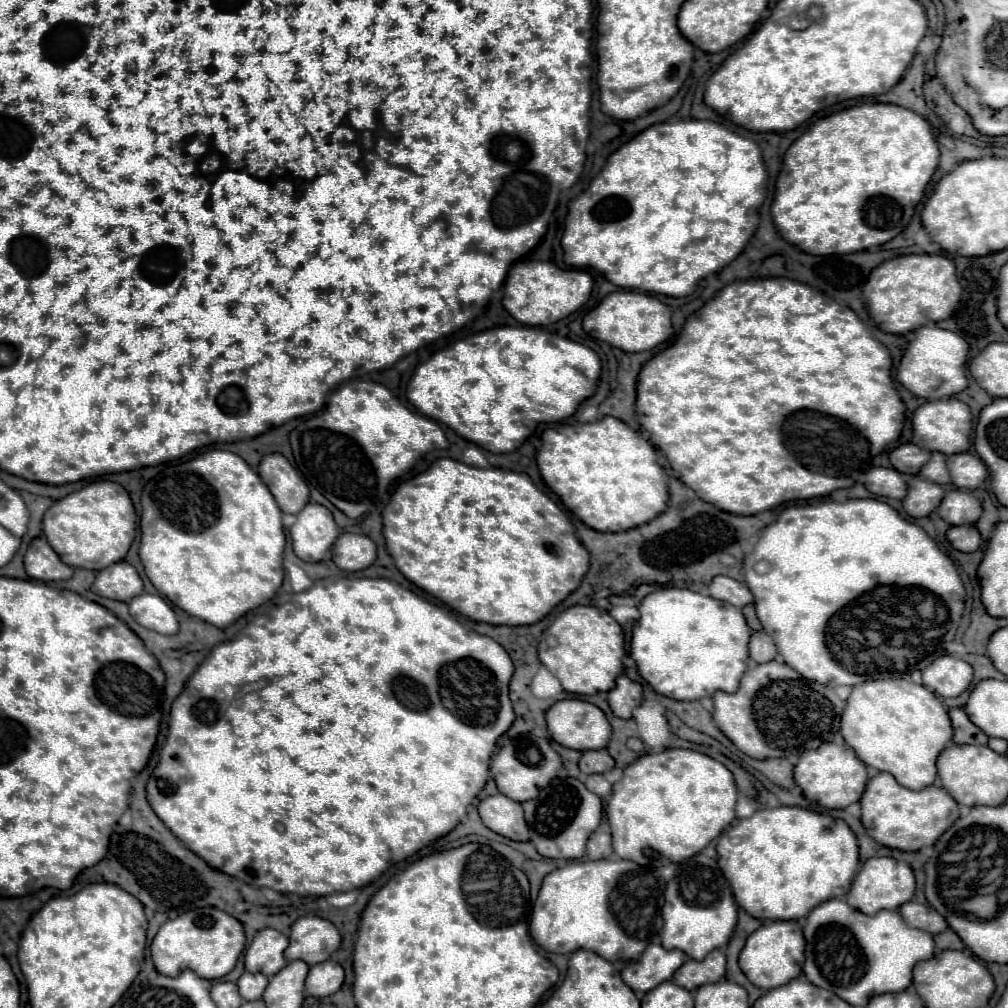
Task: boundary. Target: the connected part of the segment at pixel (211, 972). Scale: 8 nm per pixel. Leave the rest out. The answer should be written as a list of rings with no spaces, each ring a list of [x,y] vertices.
[[[202,907],[186,911],[172,921],[166,921],[158,929],[150,945],[150,953],[154,967],[162,975],[174,977],[180,975],[184,969],[192,969],[202,979],[220,979],[234,969],[240,953],[244,951],[244,945],[246,945],[246,935],[242,923],[236,917],[216,907]]]

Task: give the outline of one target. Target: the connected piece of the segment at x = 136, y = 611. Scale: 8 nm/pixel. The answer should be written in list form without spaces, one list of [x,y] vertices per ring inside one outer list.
[[[142,593],[130,601],[130,615],[146,629],[162,635],[174,635],[178,631],[178,619],[174,609],[160,597]]]

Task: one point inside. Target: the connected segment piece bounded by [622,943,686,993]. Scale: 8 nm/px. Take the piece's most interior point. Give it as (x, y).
(656, 964)

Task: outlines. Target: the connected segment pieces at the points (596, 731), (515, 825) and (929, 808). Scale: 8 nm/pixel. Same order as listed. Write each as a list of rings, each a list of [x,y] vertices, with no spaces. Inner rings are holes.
[[[564,699],[564,701],[556,701],[548,711],[546,711],[546,723],[548,723],[548,733],[550,737],[570,749],[578,749],[578,751],[588,751],[588,749],[604,749],[612,727],[606,719],[606,715],[592,703],[580,701],[580,699]]]
[[[498,793],[498,795],[486,797],[480,803],[478,813],[490,831],[504,835],[512,841],[528,841],[530,839],[528,827],[524,821],[524,811],[518,801],[512,801],[510,797]]]
[[[878,773],[868,781],[860,805],[862,825],[868,835],[880,845],[900,851],[920,851],[922,847],[934,845],[938,837],[960,817],[958,803],[946,789],[930,785],[922,791],[912,791],[902,787],[890,773]]]

